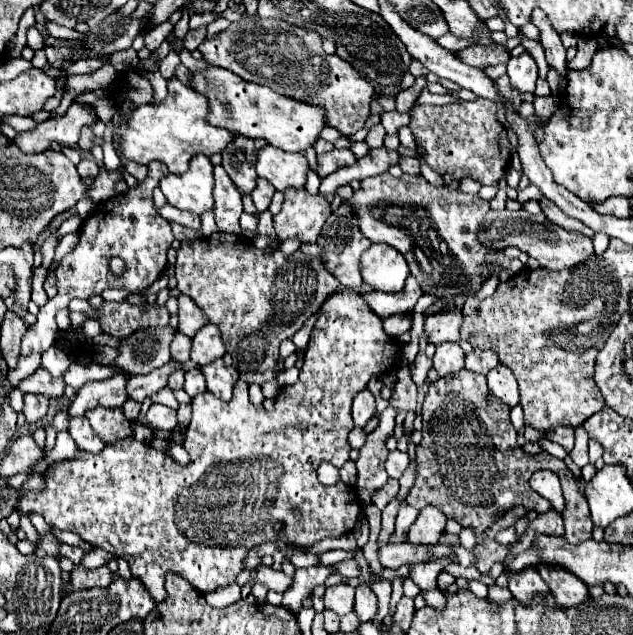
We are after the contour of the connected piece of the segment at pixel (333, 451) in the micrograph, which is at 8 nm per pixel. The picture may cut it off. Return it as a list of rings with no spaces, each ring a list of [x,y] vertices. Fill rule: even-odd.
[[[343,288],[339,292],[333,292],[325,304],[321,306],[319,310],[319,318],[315,322],[315,328],[311,332],[311,340],[309,340],[309,348],[305,352],[305,364],[299,372],[299,380],[293,384],[293,386],[285,386],[281,390],[281,394],[277,396],[277,402],[275,402],[275,408],[271,412],[267,412],[263,406],[253,406],[251,400],[249,400],[249,394],[247,394],[247,388],[249,384],[239,380],[235,384],[235,394],[229,402],[223,402],[221,398],[205,392],[205,394],[199,394],[197,398],[193,398],[193,420],[189,424],[189,434],[185,434],[185,444],[187,446],[187,452],[191,456],[191,462],[189,466],[179,466],[175,460],[169,460],[169,458],[157,458],[157,450],[151,448],[149,444],[143,444],[135,438],[125,438],[121,442],[115,442],[115,444],[107,444],[105,450],[101,454],[89,454],[89,452],[83,452],[79,450],[77,456],[73,460],[63,460],[63,462],[55,462],[47,468],[45,472],[45,490],[41,492],[23,492],[21,496],[21,502],[19,502],[19,510],[21,512],[37,512],[45,518],[47,524],[59,528],[59,530],[69,530],[69,532],[75,532],[81,540],[89,542],[91,546],[95,548],[103,548],[103,550],[109,550],[113,554],[117,554],[119,558],[127,560],[129,562],[129,568],[131,568],[131,574],[133,578],[141,580],[145,584],[145,588],[149,590],[149,594],[153,594],[155,602],[161,602],[165,598],[165,576],[169,572],[173,574],[179,574],[183,576],[191,586],[195,586],[199,592],[207,594],[207,592],[213,592],[215,588],[219,586],[225,586],[225,584],[231,584],[235,582],[237,574],[243,570],[243,558],[247,556],[247,552],[257,546],[257,544],[263,544],[263,542],[273,542],[275,538],[281,536],[283,542],[291,544],[291,546],[311,546],[323,538],[337,538],[337,536],[343,536],[347,532],[351,532],[355,528],[355,522],[359,518],[359,512],[361,512],[361,506],[359,506],[359,500],[357,500],[357,494],[355,490],[351,490],[345,482],[337,482],[333,486],[321,486],[319,480],[317,480],[317,468],[321,462],[331,462],[335,468],[341,468],[347,460],[349,460],[349,452],[351,452],[351,446],[349,446],[349,432],[353,430],[353,416],[351,416],[351,404],[353,404],[353,398],[367,388],[369,380],[373,376],[379,376],[379,374],[385,374],[389,370],[395,370],[399,366],[399,342],[395,338],[391,338],[385,330],[383,330],[383,320],[373,314],[373,310],[367,308],[367,304],[363,302],[363,294],[357,292],[357,290],[349,290],[349,288]],[[281,524],[281,532],[275,532],[275,526]]]

